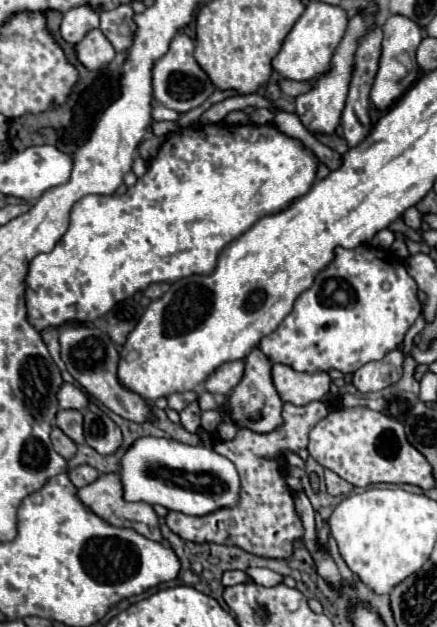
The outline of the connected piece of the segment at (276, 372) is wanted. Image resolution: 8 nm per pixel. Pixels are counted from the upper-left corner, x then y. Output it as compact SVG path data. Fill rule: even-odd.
M275 364L271 368L271 376L279 398L295 406L321 400L329 392L331 384L331 378L325 372L305 374L305 372L295 372L285 364Z

